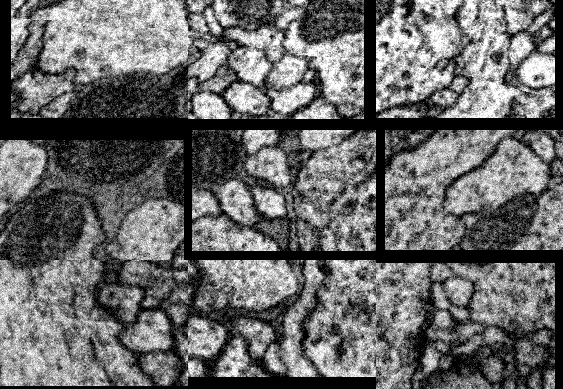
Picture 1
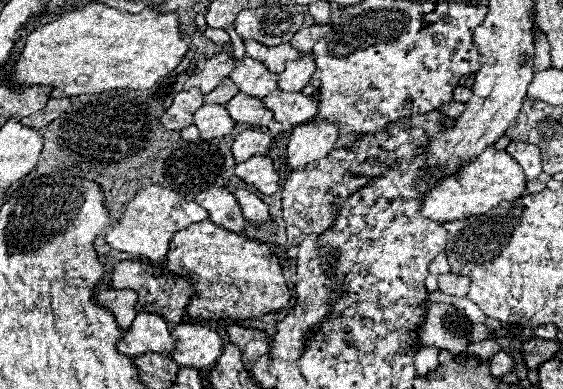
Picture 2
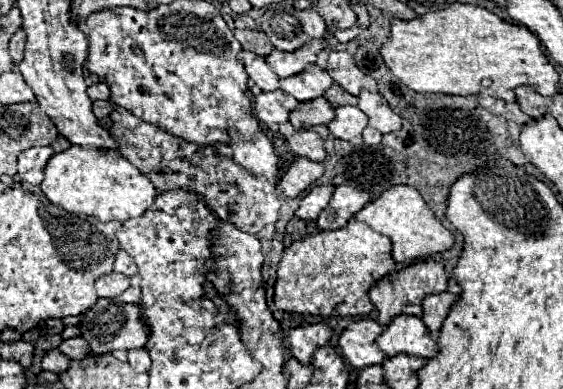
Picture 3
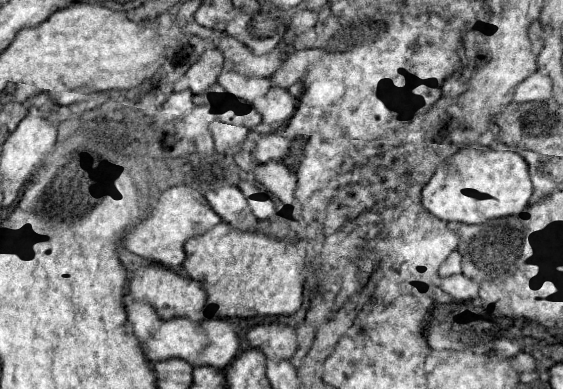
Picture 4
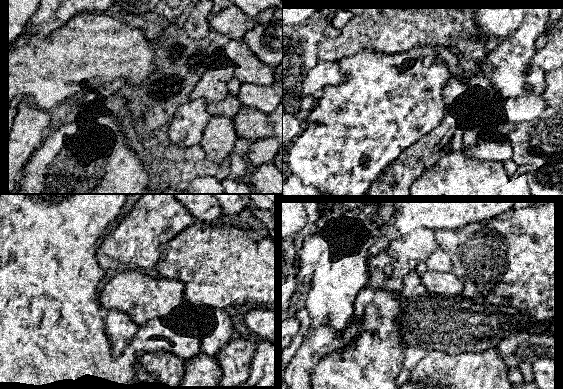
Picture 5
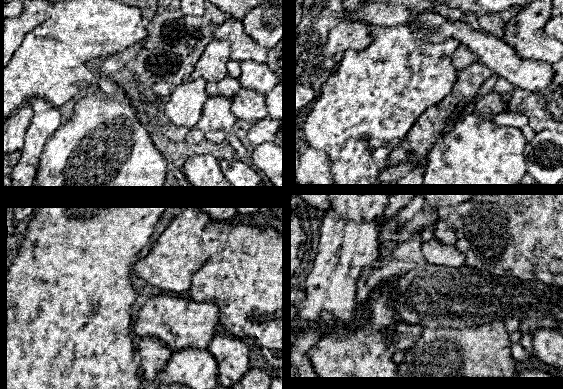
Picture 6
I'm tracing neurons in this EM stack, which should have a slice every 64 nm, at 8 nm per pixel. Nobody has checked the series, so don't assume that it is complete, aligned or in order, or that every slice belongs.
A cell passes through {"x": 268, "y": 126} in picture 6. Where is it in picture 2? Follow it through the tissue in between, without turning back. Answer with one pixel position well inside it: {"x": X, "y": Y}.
{"x": 248, "y": 143}

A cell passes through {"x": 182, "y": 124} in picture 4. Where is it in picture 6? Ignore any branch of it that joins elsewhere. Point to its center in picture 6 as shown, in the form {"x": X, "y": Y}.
{"x": 184, "y": 109}

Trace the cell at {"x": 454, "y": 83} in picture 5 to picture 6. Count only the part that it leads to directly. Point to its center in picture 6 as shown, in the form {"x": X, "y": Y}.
{"x": 463, "y": 58}

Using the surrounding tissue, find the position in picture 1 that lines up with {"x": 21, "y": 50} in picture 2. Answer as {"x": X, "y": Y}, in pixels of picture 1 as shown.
{"x": 41, "y": 39}

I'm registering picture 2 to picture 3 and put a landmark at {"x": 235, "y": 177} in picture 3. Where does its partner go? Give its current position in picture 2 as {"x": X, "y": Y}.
{"x": 327, "y": 177}

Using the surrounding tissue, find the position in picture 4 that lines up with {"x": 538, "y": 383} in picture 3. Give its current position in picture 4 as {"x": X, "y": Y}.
{"x": 37, "y": 385}

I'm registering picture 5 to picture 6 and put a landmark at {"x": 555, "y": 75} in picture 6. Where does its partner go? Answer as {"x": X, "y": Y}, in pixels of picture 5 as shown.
{"x": 541, "y": 109}

